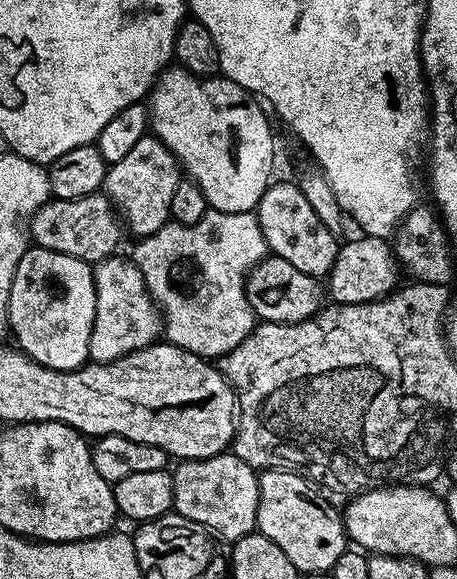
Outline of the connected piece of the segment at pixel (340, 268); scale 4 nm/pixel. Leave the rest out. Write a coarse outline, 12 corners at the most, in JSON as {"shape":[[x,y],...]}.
{"shape":[[384,238],[343,241],[325,277],[334,304],[356,305],[400,288]]}

